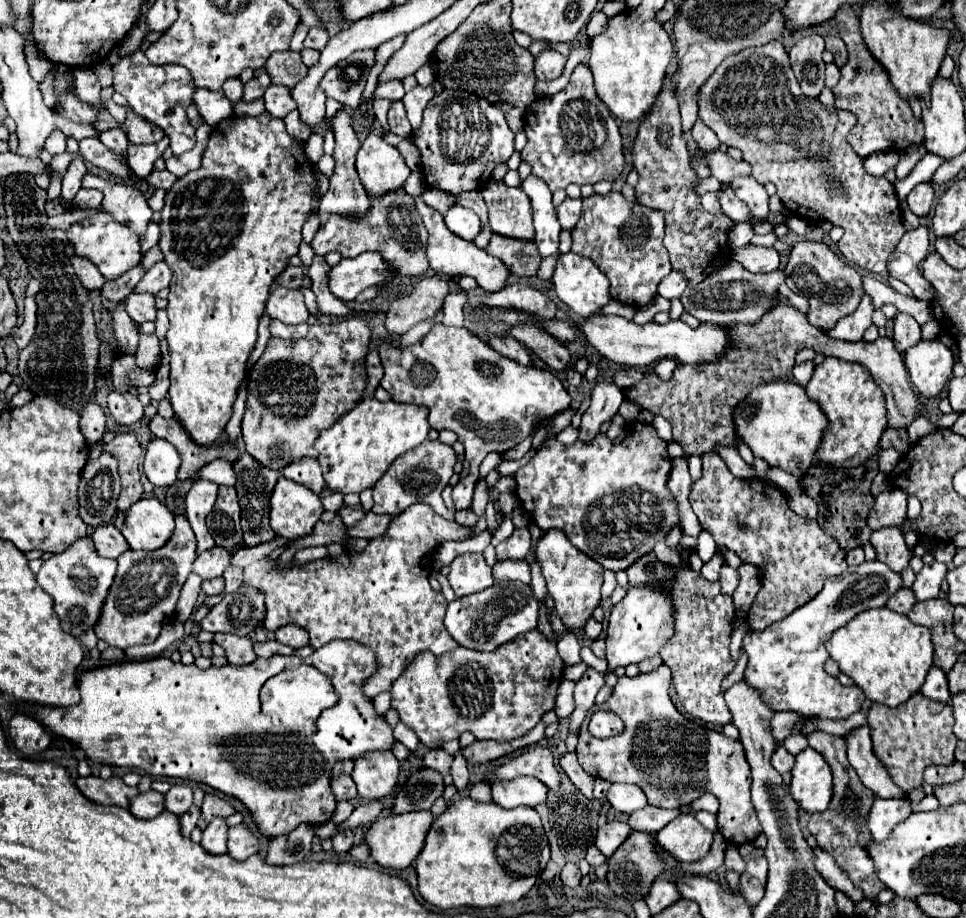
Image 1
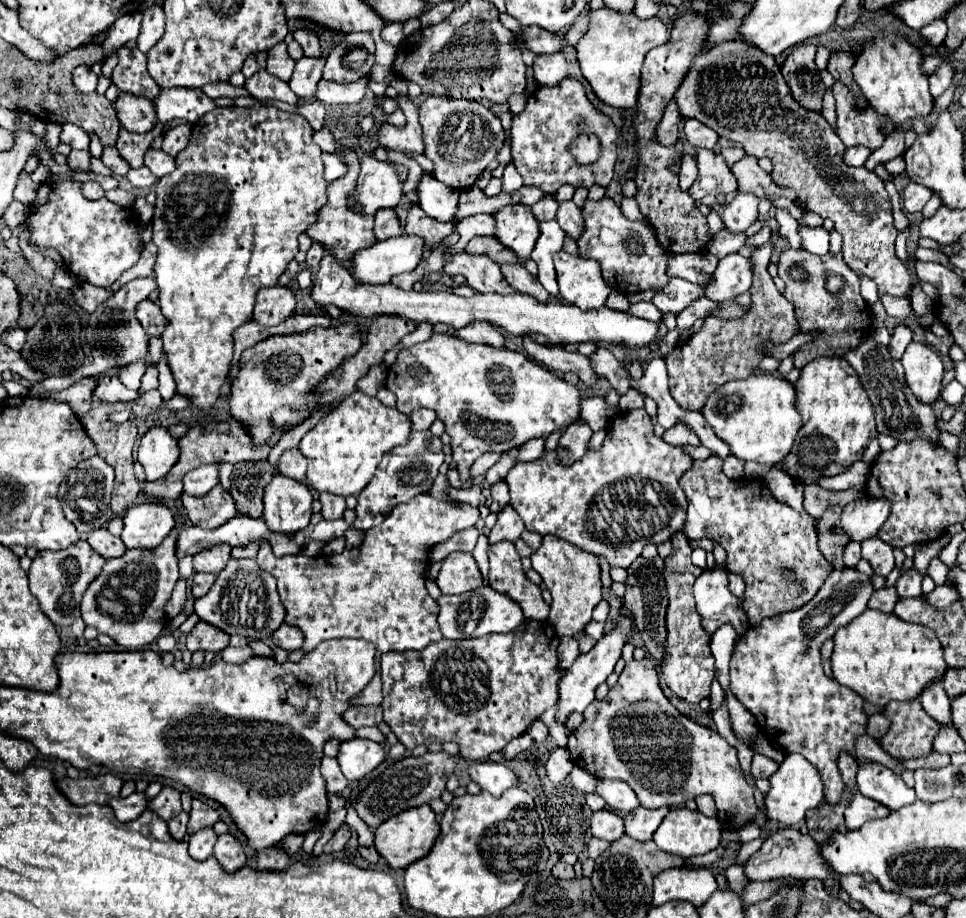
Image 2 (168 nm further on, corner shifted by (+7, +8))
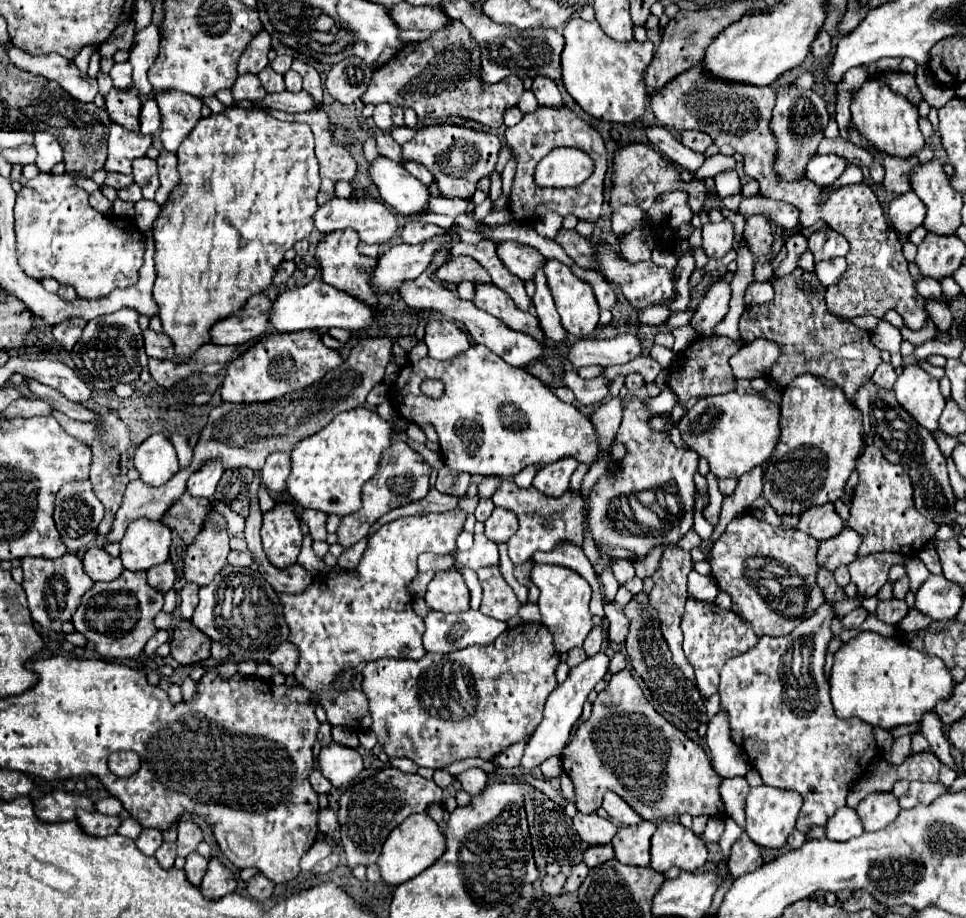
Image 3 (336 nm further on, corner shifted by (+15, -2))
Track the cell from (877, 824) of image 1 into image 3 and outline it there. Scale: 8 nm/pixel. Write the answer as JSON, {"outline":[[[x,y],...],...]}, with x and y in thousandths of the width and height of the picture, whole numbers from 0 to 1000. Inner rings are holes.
{"outline":[[[880,878],[870,880],[861,889],[861,893],[857,893],[857,898],[855,898],[855,913],[859,913],[859,915],[874,917],[874,915],[890,911],[892,906],[894,906],[894,900],[890,895],[890,889]]]}

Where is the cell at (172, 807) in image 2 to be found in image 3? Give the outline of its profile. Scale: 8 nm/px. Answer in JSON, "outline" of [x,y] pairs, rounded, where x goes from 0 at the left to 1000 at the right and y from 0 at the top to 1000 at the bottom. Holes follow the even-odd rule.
{"outline":[[[149,902],[145,906],[145,911],[141,913],[141,922],[151,930],[151,932],[157,932],[166,922],[168,922],[170,913],[168,913],[168,904],[164,902]]]}

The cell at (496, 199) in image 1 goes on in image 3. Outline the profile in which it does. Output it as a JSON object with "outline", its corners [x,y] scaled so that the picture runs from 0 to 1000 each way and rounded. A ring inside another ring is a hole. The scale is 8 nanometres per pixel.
{"outline":[[[528,261],[518,264],[513,277],[522,285],[522,290],[538,305],[551,305],[555,290],[563,285],[563,279],[555,270],[538,264],[528,264]]]}

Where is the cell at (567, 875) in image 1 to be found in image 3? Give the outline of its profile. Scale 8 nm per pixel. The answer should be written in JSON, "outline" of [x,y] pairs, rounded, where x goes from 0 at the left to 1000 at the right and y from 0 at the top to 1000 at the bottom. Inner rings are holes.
{"outline":[[[578,952],[578,954],[563,954],[561,956],[561,969],[569,976],[576,976],[576,974],[582,974],[584,969],[584,954]]]}

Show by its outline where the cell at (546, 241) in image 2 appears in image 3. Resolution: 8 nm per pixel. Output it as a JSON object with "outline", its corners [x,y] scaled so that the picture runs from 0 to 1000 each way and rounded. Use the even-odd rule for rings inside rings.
{"outline":[[[559,290],[553,298],[553,309],[555,309],[555,318],[551,322],[553,327],[553,333],[555,333],[555,344],[559,349],[559,355],[561,359],[565,362],[565,366],[571,370],[571,373],[584,373],[586,370],[586,359],[582,357],[580,353],[580,344],[576,340],[576,333],[573,333],[573,325],[569,320],[569,314],[567,314],[567,305],[565,305],[565,298],[563,298],[563,290]]]}

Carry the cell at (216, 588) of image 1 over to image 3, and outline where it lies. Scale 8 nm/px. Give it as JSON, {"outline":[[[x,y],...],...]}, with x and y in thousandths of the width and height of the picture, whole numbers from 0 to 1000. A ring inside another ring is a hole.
{"outline":[[[195,634],[188,643],[186,643],[186,667],[188,667],[188,673],[190,675],[197,675],[203,660],[205,660],[205,641],[203,636]]]}

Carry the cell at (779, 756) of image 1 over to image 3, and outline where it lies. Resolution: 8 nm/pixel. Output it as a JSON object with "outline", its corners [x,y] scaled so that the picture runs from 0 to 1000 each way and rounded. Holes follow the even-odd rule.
{"outline":[[[762,845],[762,847],[752,847],[745,854],[745,867],[749,869],[749,880],[754,882],[754,889],[766,898],[770,902],[770,876],[772,876],[772,867],[776,863],[776,854],[772,852],[772,847]]]}

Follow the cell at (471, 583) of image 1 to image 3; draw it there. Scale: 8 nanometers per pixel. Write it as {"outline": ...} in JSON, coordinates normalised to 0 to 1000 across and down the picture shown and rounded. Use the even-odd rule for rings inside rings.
{"outline":[[[472,619],[453,623],[439,649],[443,662],[455,667],[478,667],[487,662],[487,645]]]}

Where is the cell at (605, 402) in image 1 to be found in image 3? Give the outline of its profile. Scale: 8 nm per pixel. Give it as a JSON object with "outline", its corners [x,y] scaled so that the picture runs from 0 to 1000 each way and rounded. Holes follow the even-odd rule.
{"outline":[[[592,497],[580,499],[578,503],[571,503],[571,505],[563,508],[555,516],[551,529],[555,529],[561,538],[567,538],[567,540],[576,540],[578,542],[580,538],[584,538],[584,534],[588,534],[590,519],[596,512],[596,508],[598,508],[596,499],[592,499]]]}

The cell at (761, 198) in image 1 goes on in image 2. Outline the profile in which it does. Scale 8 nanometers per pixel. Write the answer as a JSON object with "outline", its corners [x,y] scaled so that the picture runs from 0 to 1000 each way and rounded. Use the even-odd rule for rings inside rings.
{"outline":[[[764,209],[756,222],[743,224],[743,235],[749,242],[749,248],[758,255],[770,253],[785,237],[785,220],[787,218],[781,211]]]}

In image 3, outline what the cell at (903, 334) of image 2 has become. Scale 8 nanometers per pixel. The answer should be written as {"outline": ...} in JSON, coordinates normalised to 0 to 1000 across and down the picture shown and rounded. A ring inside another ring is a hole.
{"outline":[[[913,394],[913,397],[907,401],[907,405],[903,407],[903,412],[905,412],[905,416],[907,416],[909,420],[923,423],[925,416],[928,416],[928,403],[925,403],[923,397],[915,397],[915,394]]]}

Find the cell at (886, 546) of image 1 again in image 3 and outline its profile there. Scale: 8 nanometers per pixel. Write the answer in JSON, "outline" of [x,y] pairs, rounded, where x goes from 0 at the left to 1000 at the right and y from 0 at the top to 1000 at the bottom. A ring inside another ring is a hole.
{"outline":[[[911,601],[911,603],[899,603],[899,606],[888,606],[878,619],[882,634],[886,634],[888,645],[892,649],[903,649],[907,647],[913,636],[919,632],[919,621],[925,614],[938,617],[940,608],[930,601]]]}

